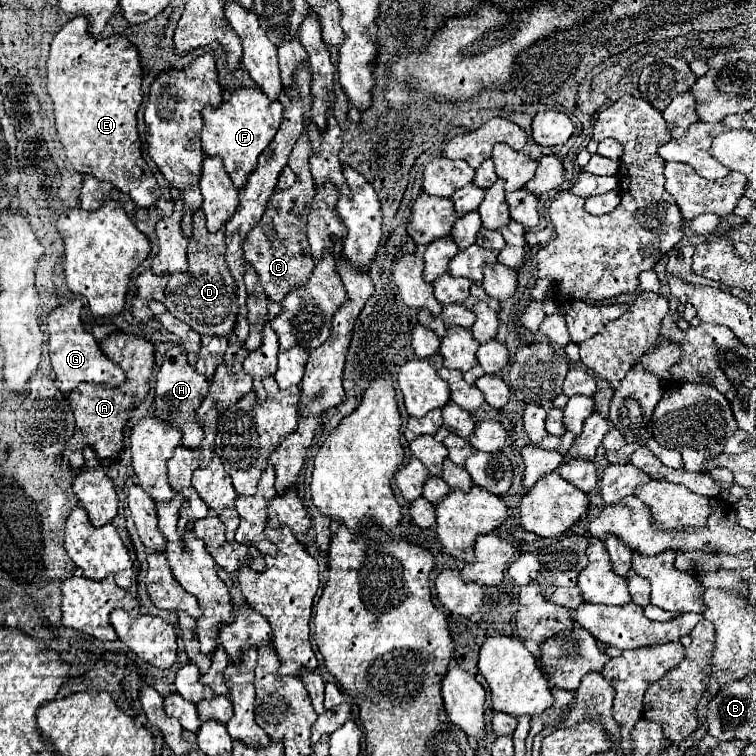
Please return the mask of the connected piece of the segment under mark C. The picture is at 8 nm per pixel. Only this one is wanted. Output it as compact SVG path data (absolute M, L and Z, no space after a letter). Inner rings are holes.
M302 133L294 145L296 183L290 189L276 189L272 193L270 207L262 215L262 221L258 221L258 225L254 225L254 229L246 235L246 241L242 245L244 259L254 265L260 285L264 287L268 299L276 301L276 303L280 303L292 287L302 285L314 269L314 259L310 255L310 247L308 247L306 231L304 231L306 217L310 213L312 199L314 199L314 179L312 179L312 173L308 167L310 153L312 153L312 145L308 141L308 135Z

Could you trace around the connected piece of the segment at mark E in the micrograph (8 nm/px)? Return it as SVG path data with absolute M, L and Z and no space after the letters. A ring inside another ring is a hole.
M74 17L68 21L52 39L50 55L46 63L48 71L48 95L54 103L56 135L62 143L68 161L82 175L92 175L94 179L110 181L122 193L130 195L138 207L152 207L160 197L160 187L142 159L140 137L136 131L136 111L142 103L142 69L138 59L138 49L124 37L92 39L88 35L86 17Z

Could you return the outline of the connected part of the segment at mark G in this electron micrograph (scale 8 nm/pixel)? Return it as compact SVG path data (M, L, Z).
M78 299L70 301L64 307L56 307L48 315L48 347L50 347L50 363L56 373L58 389L62 393L70 393L76 389L82 381L88 383L106 383L110 387L118 387L124 383L124 371L118 363L110 361L102 351L98 349L98 341L92 337L92 333L86 333L80 321L82 303Z

